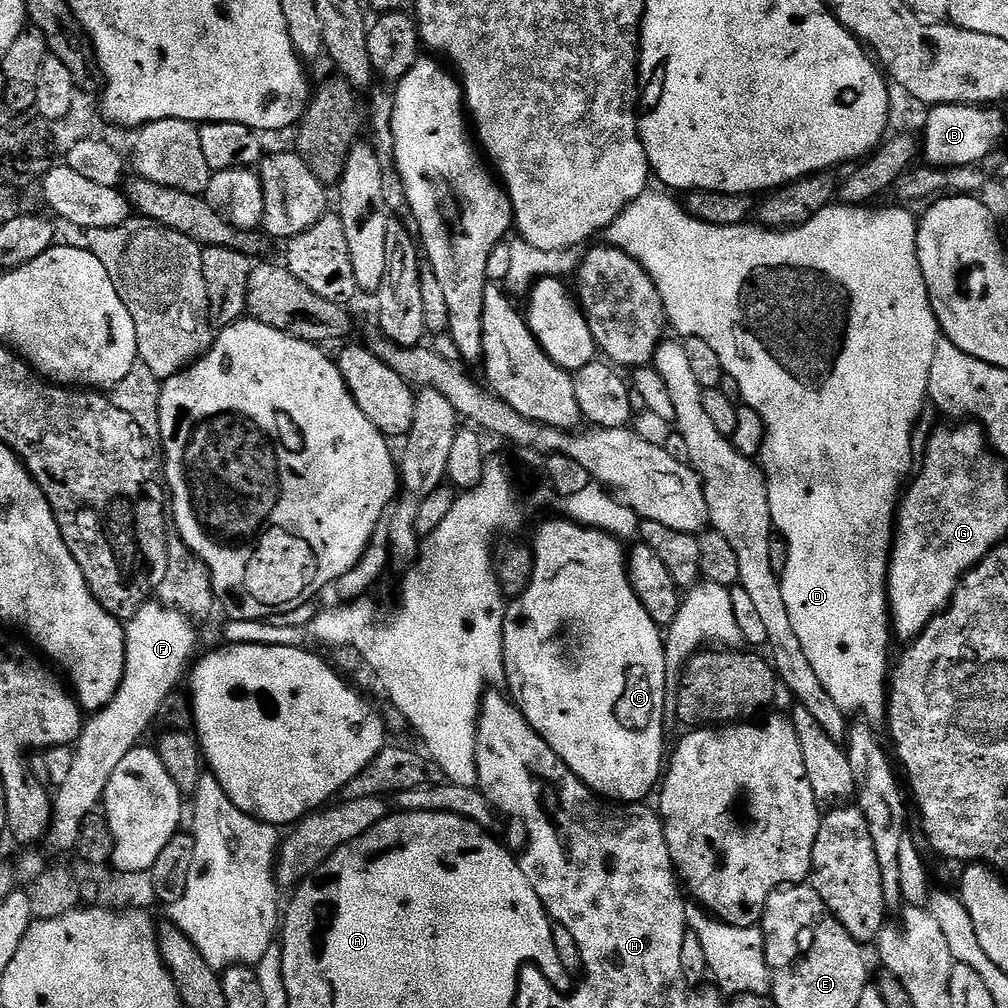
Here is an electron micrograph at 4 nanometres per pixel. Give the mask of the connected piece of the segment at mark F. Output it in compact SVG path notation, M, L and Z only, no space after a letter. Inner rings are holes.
M159 602L143 604L132 615L132 619L127 621L124 630L124 677L118 694L85 723L80 739L74 745L76 753L72 756L72 765L64 781L59 781L60 789L54 792L50 829L50 841L54 847L64 852L72 852L77 847L83 819L101 807L110 774L114 774L122 758L126 758L126 754L130 754L130 750L143 741L140 739L144 731L152 723L157 723L166 698L177 691L176 687L183 676L185 679L186 669L193 659L192 651L196 648L195 627L197 625L184 613L175 608L166 608Z

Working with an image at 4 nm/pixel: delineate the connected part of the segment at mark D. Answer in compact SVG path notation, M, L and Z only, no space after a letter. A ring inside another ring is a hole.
M645 190L633 204L626 206L621 216L614 218L612 225L606 229L607 243L630 254L630 258L643 266L658 286L658 294L662 294L664 315L671 331L673 328L677 332L673 333L680 338L702 338L702 342L710 345L722 361L727 379L736 383L741 396L739 399L762 418L764 449L760 451L759 459L768 477L768 505L775 531L783 535L788 544L788 557L782 564L780 585L782 598L786 598L790 623L819 681L826 686L826 694L838 694L840 709L846 714L861 712L864 715L861 717L868 722L883 721L890 691L888 561L892 554L894 521L902 489L914 468L912 431L920 420L924 404L926 408L930 366L934 363L934 350L942 338L940 324L936 321L926 290L926 278L922 278L922 266L918 262L917 217L912 217L904 206L872 208L836 202L809 217L804 224L783 230L763 226L751 228L748 222L714 226L691 216L687 207L675 200L675 195L664 190L652 191Z

